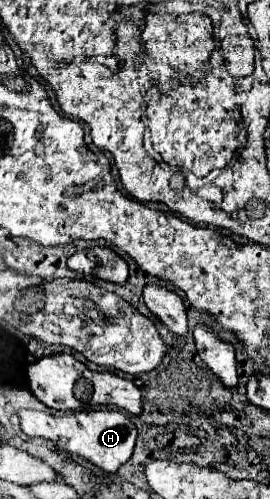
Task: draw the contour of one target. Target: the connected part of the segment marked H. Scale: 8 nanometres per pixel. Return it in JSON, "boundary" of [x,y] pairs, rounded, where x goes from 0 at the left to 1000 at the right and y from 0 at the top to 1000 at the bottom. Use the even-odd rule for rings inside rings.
{"boundary":[[[74,820],[67,832],[74,832],[81,864],[104,876],[185,880],[207,888],[215,900],[289,912],[304,920],[326,920],[333,928],[363,932],[393,948],[430,944],[452,928],[467,928],[481,920],[504,876],[511,876],[511,860],[504,860],[489,836],[474,836],[452,824],[422,824],[422,820],[274,824],[274,828],[244,828],[244,832],[185,832],[185,828],[133,824],[133,820]]]}

